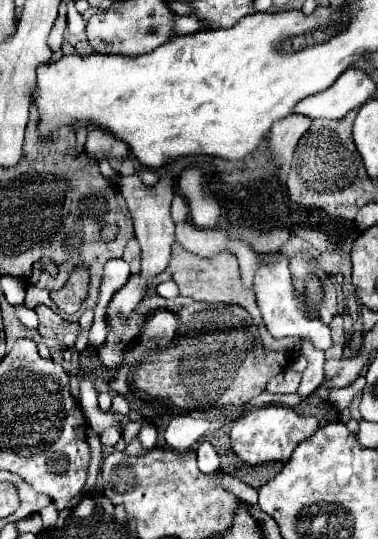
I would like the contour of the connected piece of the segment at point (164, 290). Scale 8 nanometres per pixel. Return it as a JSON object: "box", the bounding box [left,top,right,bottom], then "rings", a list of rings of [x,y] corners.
{"box":[156,280,179,297],"rings":[[[172,280],[159,284],[156,288],[156,292],[162,297],[177,297],[177,295],[179,295],[179,289],[177,289],[175,281]]]}

